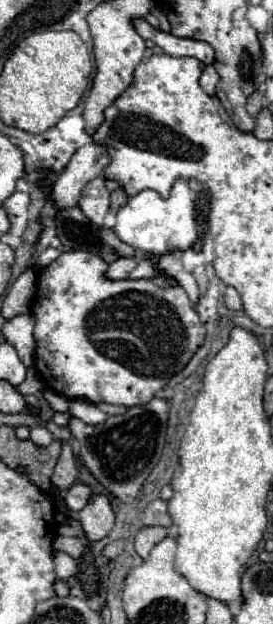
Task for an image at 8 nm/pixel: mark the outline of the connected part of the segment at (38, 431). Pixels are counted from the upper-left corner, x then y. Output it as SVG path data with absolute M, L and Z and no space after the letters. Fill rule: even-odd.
M32 428L30 430L30 440L36 442L36 446L48 446L52 442L52 436L46 428Z

